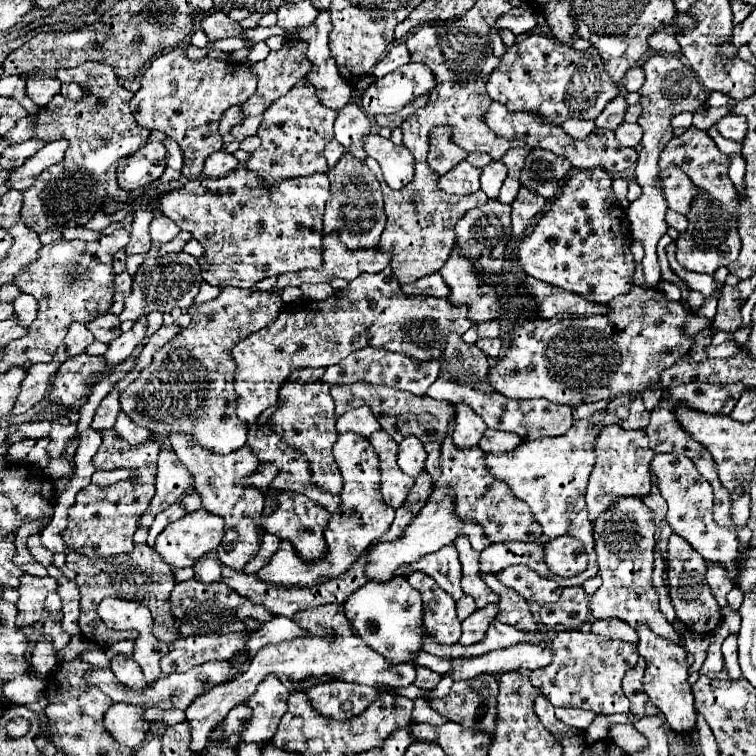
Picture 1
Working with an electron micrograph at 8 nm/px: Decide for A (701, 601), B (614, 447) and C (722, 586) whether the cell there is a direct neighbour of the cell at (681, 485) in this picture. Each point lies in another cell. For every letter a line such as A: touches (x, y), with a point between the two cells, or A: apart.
A: touches (691, 546)
B: touches (650, 463)
C: touches (724, 568)

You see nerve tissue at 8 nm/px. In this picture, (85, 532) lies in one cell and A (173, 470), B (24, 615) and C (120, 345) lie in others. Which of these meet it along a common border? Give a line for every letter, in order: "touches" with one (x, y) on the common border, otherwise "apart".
A: touches (148, 505)
B: apart
C: apart

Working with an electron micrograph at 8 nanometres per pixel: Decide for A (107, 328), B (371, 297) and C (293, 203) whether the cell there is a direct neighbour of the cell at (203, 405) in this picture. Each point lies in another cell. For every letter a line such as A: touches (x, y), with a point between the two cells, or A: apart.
A: apart
B: touches (235, 365)
C: touches (236, 287)

